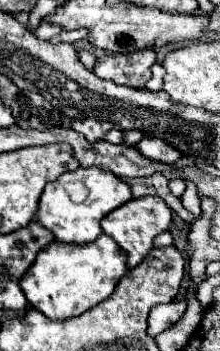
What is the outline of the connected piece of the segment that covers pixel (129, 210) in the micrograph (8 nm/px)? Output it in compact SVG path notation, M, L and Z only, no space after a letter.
M143 197L143 199L131 199L123 207L117 207L105 219L101 221L101 229L105 235L109 235L125 253L127 253L127 267L135 269L153 249L153 239L167 231L171 225L171 209L155 197Z

